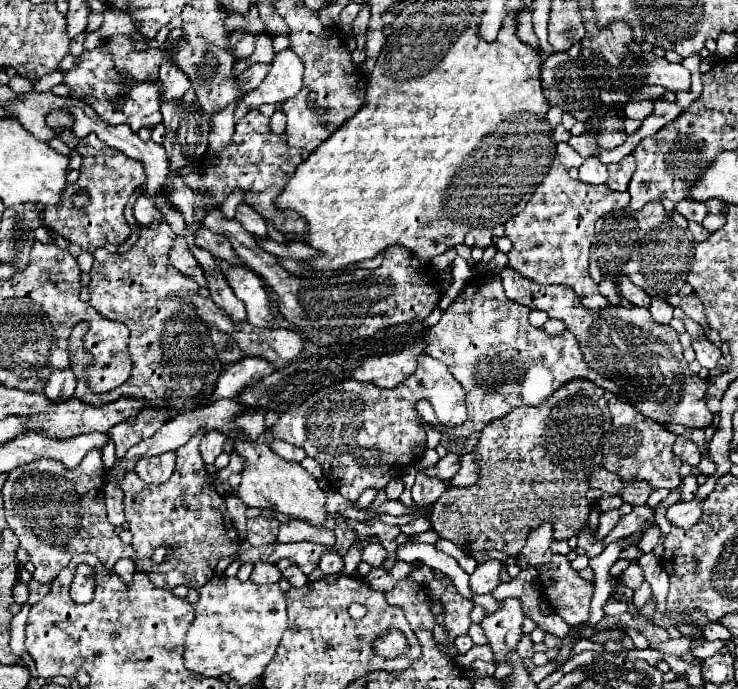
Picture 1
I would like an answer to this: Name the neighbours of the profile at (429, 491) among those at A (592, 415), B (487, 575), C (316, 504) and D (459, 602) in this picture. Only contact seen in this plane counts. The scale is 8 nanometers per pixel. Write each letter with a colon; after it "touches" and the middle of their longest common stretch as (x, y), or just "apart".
A: touches (439, 497)
B: apart
C: apart
D: apart

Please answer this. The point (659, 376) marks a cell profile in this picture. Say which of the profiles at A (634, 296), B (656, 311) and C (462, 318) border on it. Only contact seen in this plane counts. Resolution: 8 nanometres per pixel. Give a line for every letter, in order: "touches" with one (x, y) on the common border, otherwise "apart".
A: touches (642, 307)
B: touches (654, 319)
C: touches (582, 352)

